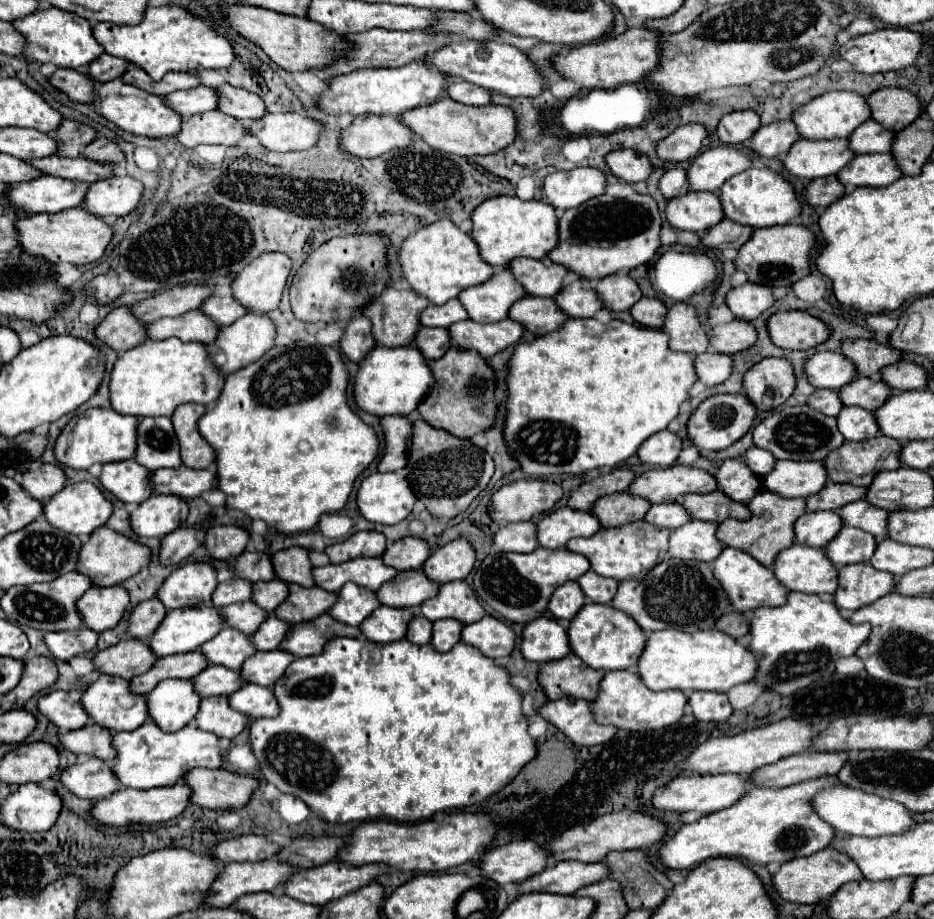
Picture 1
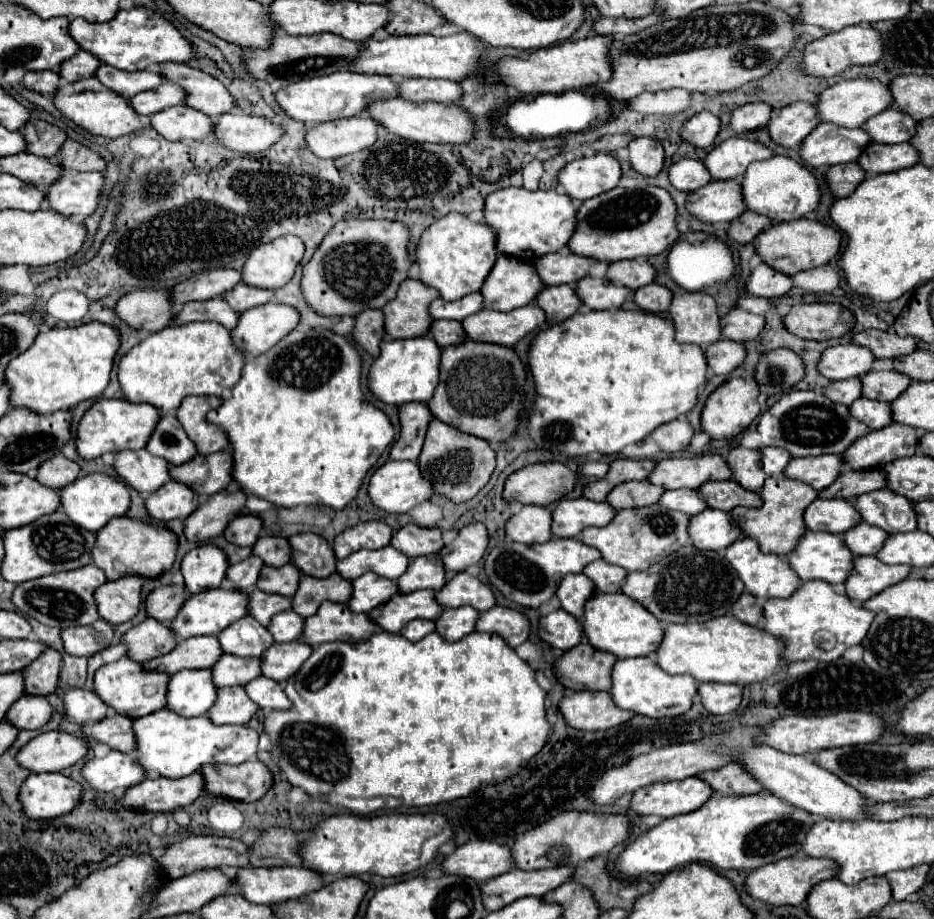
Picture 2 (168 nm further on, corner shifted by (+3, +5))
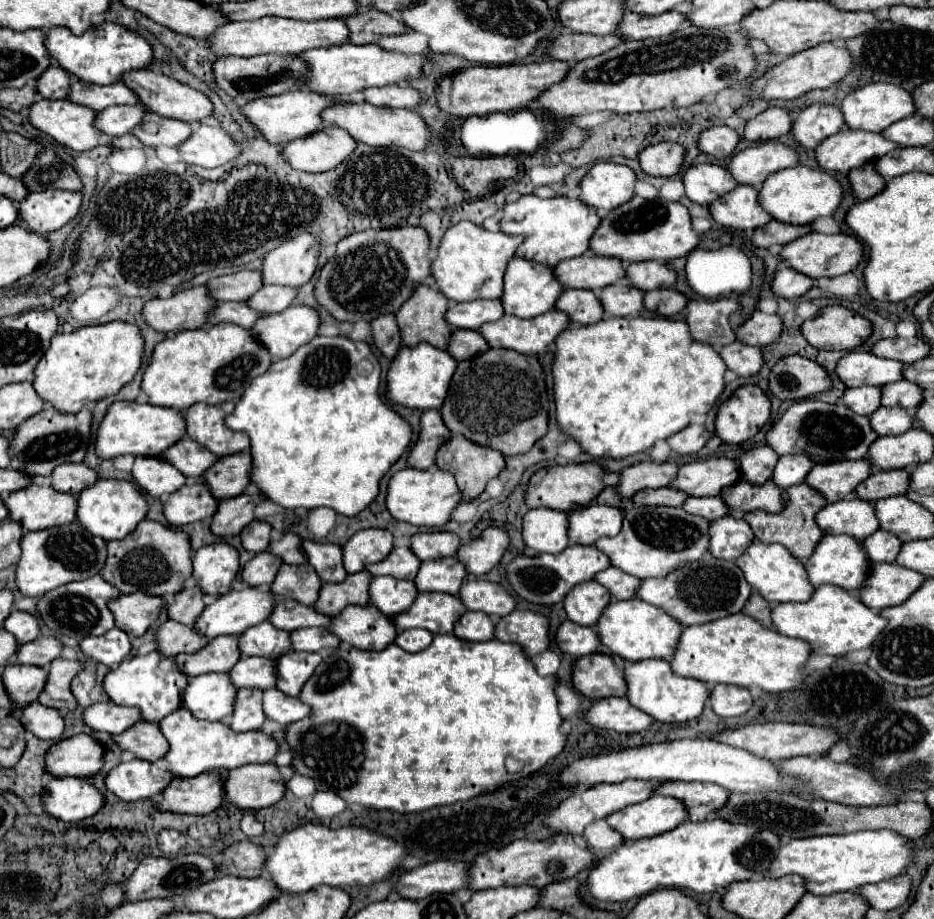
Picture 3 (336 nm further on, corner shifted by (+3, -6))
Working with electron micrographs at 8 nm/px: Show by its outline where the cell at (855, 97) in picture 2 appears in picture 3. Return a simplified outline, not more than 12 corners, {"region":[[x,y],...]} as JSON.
{"region":[[867,84],[841,102],[845,124],[883,132],[915,114],[911,92]]}

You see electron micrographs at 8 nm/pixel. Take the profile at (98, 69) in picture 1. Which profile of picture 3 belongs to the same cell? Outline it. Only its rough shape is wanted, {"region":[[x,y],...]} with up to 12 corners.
{"region":[[51,64],[37,80],[41,98],[59,100],[69,92],[69,74]]}

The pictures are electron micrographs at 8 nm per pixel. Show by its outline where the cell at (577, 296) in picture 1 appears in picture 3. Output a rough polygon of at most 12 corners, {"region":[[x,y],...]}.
{"region":[[625,282],[599,298],[609,316],[637,316],[643,290]]}

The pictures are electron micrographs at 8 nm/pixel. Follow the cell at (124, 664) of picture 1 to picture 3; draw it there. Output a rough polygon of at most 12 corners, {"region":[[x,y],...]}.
{"region":[[167,620],[157,630],[165,656],[201,650],[209,638]]}

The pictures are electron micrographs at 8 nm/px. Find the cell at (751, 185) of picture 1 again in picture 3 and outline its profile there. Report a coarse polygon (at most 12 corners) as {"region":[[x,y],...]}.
{"region":[[797,164],[771,174],[759,204],[779,222],[833,216],[841,182]]}

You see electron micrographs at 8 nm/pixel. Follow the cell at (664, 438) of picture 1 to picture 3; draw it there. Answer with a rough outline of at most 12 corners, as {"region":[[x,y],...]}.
{"region":[[691,424],[667,442],[679,454],[695,454],[711,432]]}

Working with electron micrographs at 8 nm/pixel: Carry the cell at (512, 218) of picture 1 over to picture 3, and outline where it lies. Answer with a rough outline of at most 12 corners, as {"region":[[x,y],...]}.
{"region":[[567,196],[505,204],[501,230],[527,236],[519,258],[583,256],[601,224]]}

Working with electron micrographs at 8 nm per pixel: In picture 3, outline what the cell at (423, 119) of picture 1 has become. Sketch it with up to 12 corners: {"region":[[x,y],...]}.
{"region":[[337,102],[321,118],[369,146],[425,150],[413,110]]}

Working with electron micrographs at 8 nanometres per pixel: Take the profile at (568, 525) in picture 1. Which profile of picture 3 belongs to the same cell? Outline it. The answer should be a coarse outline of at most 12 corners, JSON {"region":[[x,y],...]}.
{"region":[[591,504],[569,514],[569,544],[617,536],[621,510]]}

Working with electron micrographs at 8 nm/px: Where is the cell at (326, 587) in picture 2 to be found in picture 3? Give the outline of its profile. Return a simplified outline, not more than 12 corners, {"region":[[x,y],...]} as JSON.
{"region":[[367,570],[323,584],[315,610],[337,616],[349,604],[369,604]]}

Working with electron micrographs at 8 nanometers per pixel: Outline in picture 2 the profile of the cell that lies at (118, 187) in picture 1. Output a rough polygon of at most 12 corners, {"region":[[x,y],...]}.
{"region":[[65,173],[49,207],[73,221],[97,211],[103,173]]}

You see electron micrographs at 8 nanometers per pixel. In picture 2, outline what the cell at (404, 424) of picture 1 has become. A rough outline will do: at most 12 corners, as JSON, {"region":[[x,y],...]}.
{"region":[[425,403],[399,407],[389,457],[417,461],[431,421]]}

